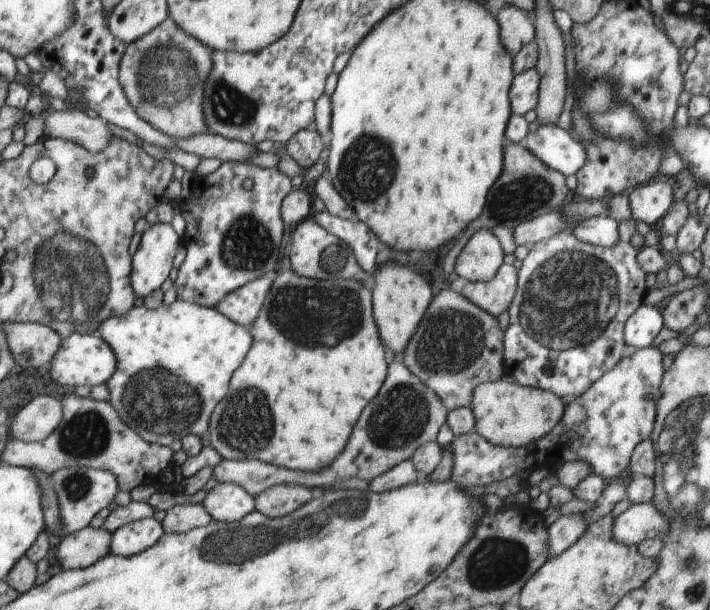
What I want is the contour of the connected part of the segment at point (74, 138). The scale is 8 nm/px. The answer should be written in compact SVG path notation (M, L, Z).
M68 108L54 111L44 120L44 136L63 138L98 154L110 144L113 134L103 118L92 118L80 109Z

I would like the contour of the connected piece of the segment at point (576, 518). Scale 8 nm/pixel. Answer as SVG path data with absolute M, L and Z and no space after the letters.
M584 513L561 515L548 527L549 557L568 550L586 532L588 525L584 520Z

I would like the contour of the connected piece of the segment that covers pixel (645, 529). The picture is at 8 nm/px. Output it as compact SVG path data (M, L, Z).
M650 503L633 504L614 519L612 536L620 544L637 545L643 540L663 537L670 530L668 518Z

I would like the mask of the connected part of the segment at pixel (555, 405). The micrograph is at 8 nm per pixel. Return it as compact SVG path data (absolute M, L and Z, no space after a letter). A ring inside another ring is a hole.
M504 379L478 384L472 394L471 408L475 418L475 432L490 444L518 448L534 444L544 438L564 416L566 401L552 392L520 386Z

